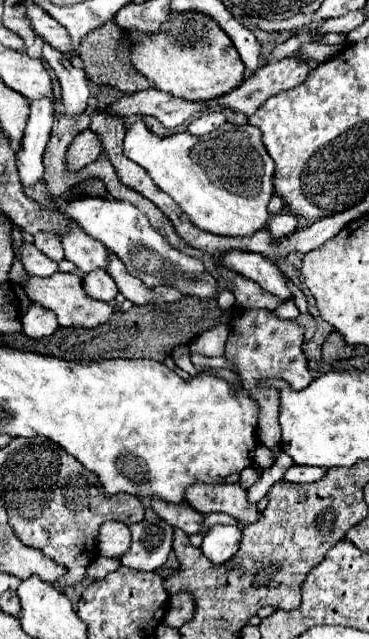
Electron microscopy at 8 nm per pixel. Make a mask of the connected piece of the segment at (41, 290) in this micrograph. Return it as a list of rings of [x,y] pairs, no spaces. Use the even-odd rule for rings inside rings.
[[[54,272],[52,276],[40,278],[40,276],[28,276],[24,280],[24,292],[28,294],[30,300],[34,300],[36,304],[42,304],[44,308],[52,310],[58,316],[58,324],[60,326],[82,326],[82,328],[94,328],[102,322],[106,322],[110,318],[110,314],[114,312],[114,308],[106,302],[98,302],[86,296],[86,292],[82,290],[82,276],[80,274],[64,274],[64,272]]]

